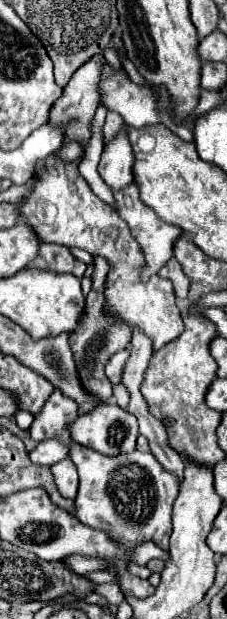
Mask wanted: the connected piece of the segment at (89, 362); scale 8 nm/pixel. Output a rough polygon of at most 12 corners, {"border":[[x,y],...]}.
{"border":[[95,257],[93,287],[69,337],[81,383],[101,401],[111,355],[129,345],[129,325],[103,313],[107,261]]}

